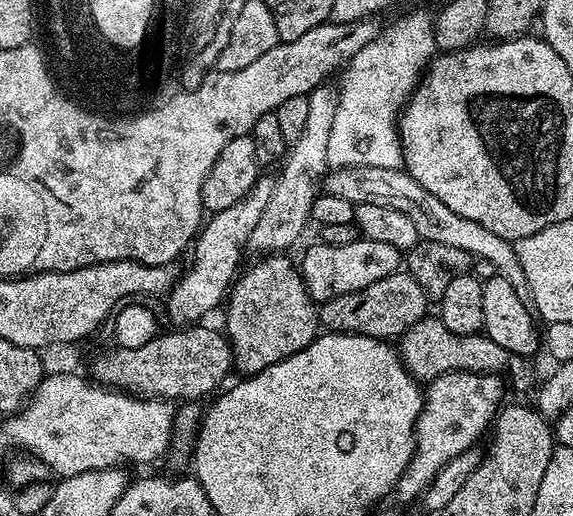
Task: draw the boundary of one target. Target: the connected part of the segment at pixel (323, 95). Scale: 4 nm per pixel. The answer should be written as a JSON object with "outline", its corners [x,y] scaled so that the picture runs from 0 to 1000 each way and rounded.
{"outline":[[[569,155],[536,184],[536,242],[529,248],[529,264],[510,277],[489,316],[490,337],[482,339],[480,372],[473,372],[473,388],[466,388],[466,403],[459,403],[459,419],[452,419],[445,450],[438,450],[436,486],[497,488],[503,477],[524,465],[532,436],[541,436],[539,413],[557,374],[557,347],[571,329],[571,271],[578,266],[578,240],[585,240],[585,209],[592,202],[590,169],[578,161]]]}

